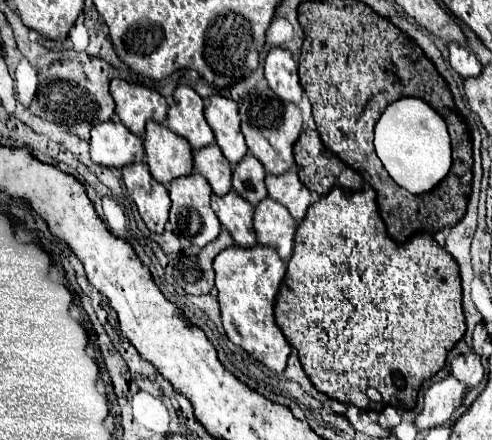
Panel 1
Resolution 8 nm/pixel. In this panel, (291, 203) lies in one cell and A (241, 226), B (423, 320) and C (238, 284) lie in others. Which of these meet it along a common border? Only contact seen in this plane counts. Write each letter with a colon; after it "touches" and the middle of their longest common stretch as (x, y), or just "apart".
A: apart
B: touches (305, 213)
C: apart

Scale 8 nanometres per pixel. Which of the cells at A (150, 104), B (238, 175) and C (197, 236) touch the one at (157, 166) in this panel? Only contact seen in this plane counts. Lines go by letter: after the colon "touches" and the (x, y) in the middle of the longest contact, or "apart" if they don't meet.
A: touches (147, 122)
B: apart
C: touches (178, 177)

